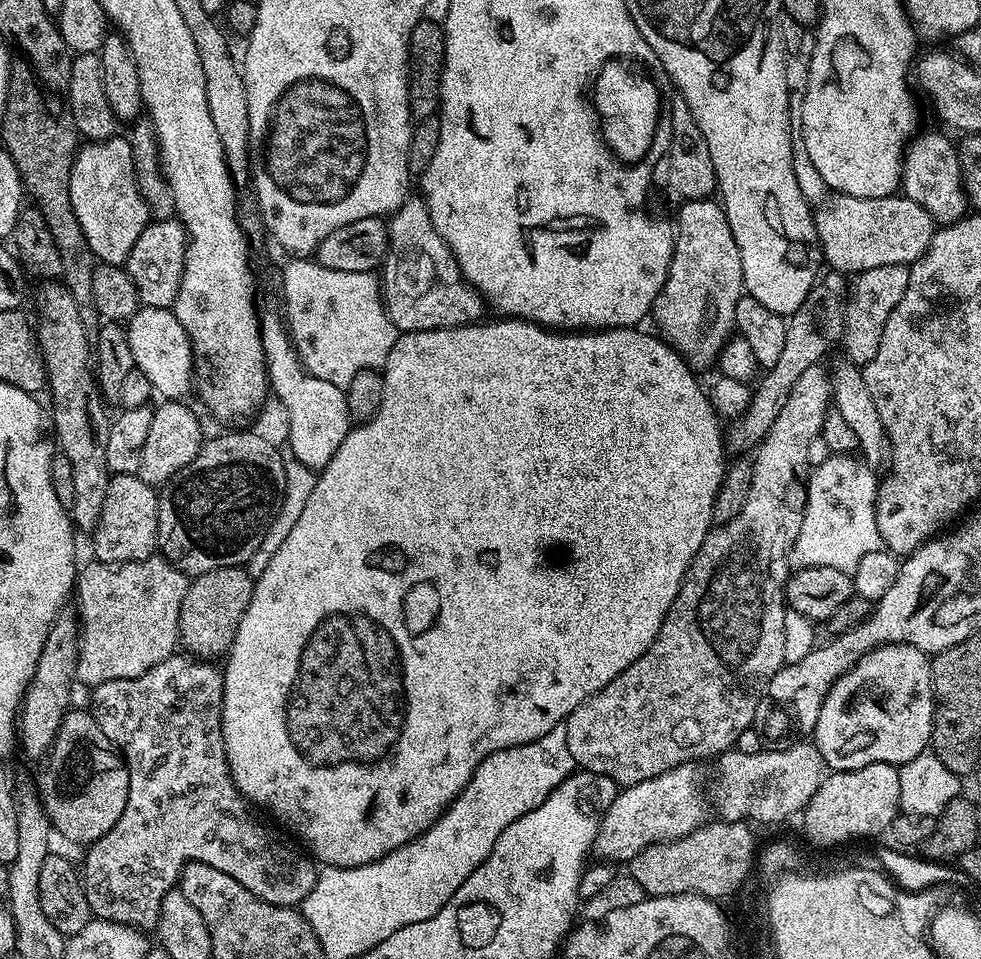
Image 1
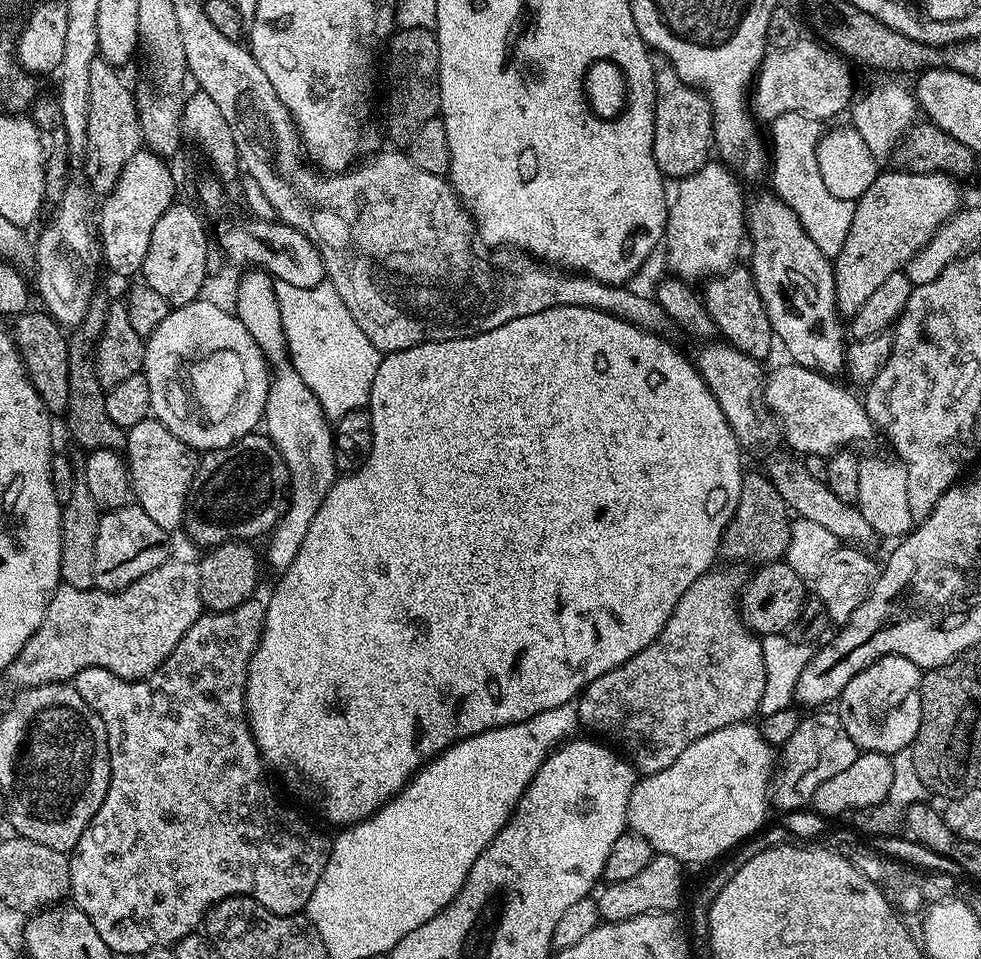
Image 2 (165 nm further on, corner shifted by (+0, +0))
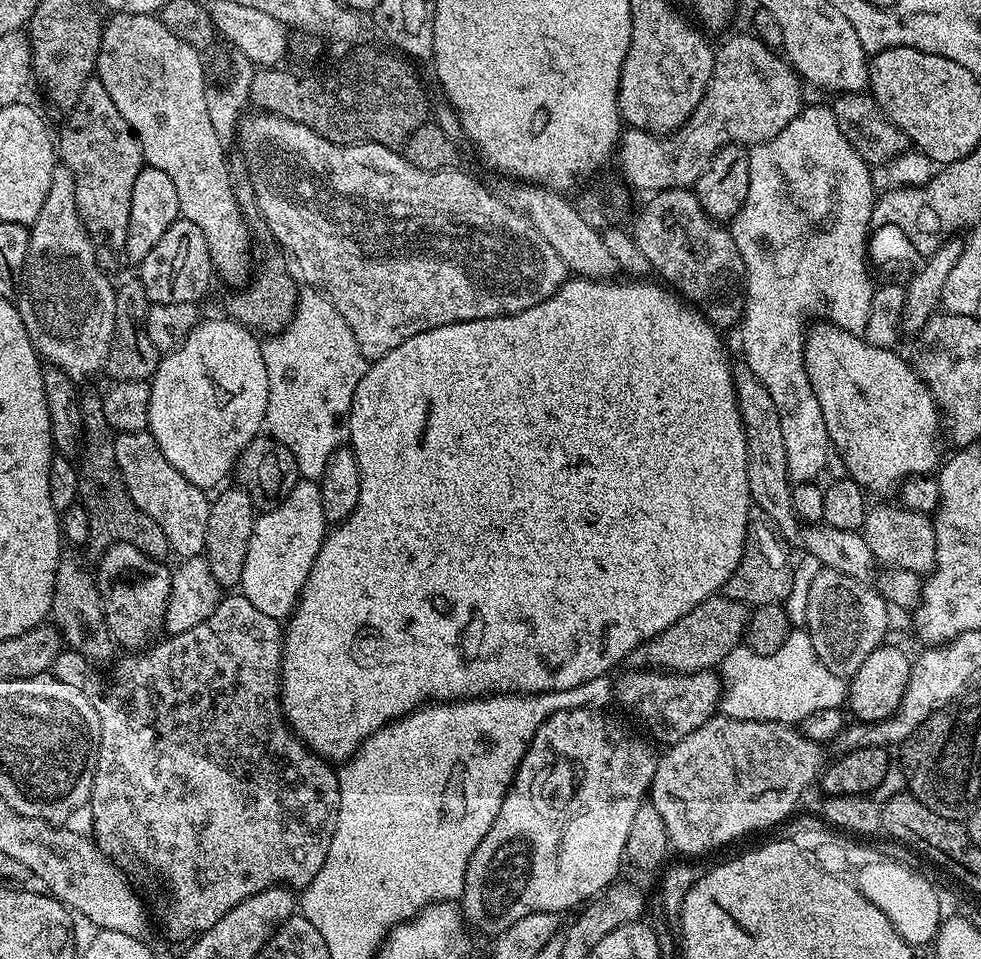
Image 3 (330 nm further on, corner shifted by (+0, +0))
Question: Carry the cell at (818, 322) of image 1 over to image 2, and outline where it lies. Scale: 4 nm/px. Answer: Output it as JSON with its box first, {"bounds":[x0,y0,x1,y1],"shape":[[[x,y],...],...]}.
{"bounds":[832,170,962,318],"shape":[[[903,170],[881,171],[873,182],[855,201],[854,218],[850,222],[850,231],[846,234],[846,242],[842,242],[842,250],[834,258],[832,273],[834,274],[834,290],[836,291],[836,308],[841,317],[851,318],[862,310],[862,306],[870,299],[870,294],[890,278],[890,274],[901,271],[911,260],[915,252],[920,252],[934,238],[936,231],[945,224],[955,212],[962,207],[960,188],[955,179],[945,176],[943,172],[905,172]]]}

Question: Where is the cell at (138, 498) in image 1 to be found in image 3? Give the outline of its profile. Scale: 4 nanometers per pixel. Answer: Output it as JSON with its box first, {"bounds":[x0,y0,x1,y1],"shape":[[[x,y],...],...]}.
{"bounds":[94,544,173,650],"shape":[[[111,544],[99,560],[100,569],[95,569],[94,575],[102,598],[105,628],[119,647],[121,644],[128,648],[124,650],[147,649],[164,626],[173,569],[167,568],[165,561],[150,558],[150,554],[142,554],[138,546],[129,544]]]}

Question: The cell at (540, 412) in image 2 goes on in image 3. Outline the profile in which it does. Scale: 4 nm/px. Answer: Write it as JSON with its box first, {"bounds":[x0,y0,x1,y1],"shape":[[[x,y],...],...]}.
{"bounds":[280,278,753,762],"shape":[[[569,278],[553,296],[538,302],[538,306],[530,306],[530,310],[522,310],[509,316],[454,322],[450,326],[438,326],[434,330],[414,334],[414,338],[406,338],[402,346],[394,346],[390,354],[371,361],[365,367],[362,382],[358,382],[358,390],[354,390],[348,419],[348,440],[360,467],[358,506],[354,506],[347,520],[341,520],[325,535],[318,550],[318,558],[314,558],[314,566],[306,578],[306,586],[296,602],[296,609],[288,617],[282,632],[284,657],[280,667],[280,706],[284,710],[284,718],[289,728],[311,752],[323,756],[329,762],[347,762],[377,730],[429,702],[471,700],[497,694],[574,690],[574,686],[582,686],[582,682],[590,682],[590,678],[608,676],[611,668],[615,664],[623,665],[639,644],[662,634],[670,626],[674,626],[678,618],[690,614],[694,606],[717,595],[723,589],[724,583],[734,574],[744,553],[744,541],[750,536],[748,508],[753,507],[748,481],[748,447],[740,407],[736,401],[734,368],[728,365],[728,356],[724,353],[724,344],[720,341],[721,333],[716,325],[709,322],[687,300],[677,295],[671,287],[660,282],[651,284],[650,281],[648,278],[632,278],[626,282],[629,284],[616,284],[617,282],[607,280]]]}

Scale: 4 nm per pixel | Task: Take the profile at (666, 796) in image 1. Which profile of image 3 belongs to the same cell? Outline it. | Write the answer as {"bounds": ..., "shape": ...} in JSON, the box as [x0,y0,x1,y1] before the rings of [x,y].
{"bounds":[650,714,822,858],"shape":[[[717,714],[694,734],[671,745],[656,761],[656,773],[650,789],[650,803],[666,826],[668,843],[673,849],[696,858],[711,848],[720,848],[747,832],[775,829],[797,811],[796,803],[808,787],[817,783],[822,771],[821,745],[810,742],[793,725],[753,720],[732,720]]]}

